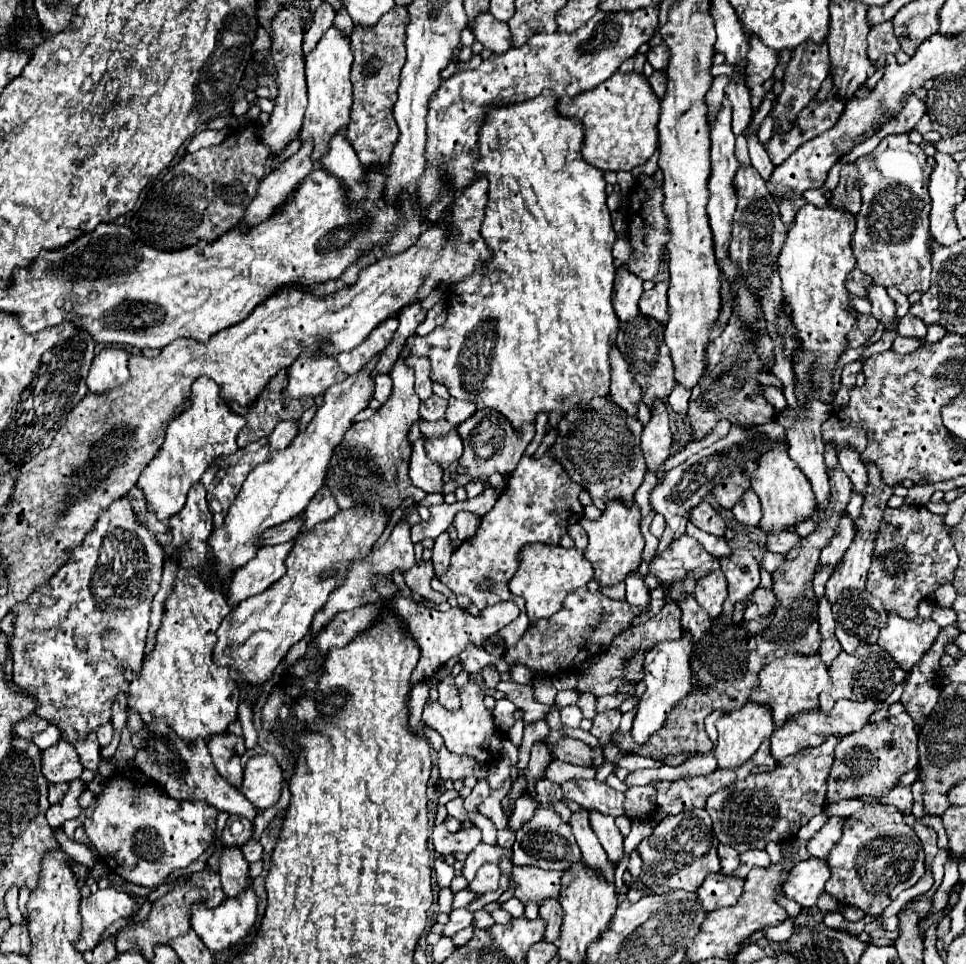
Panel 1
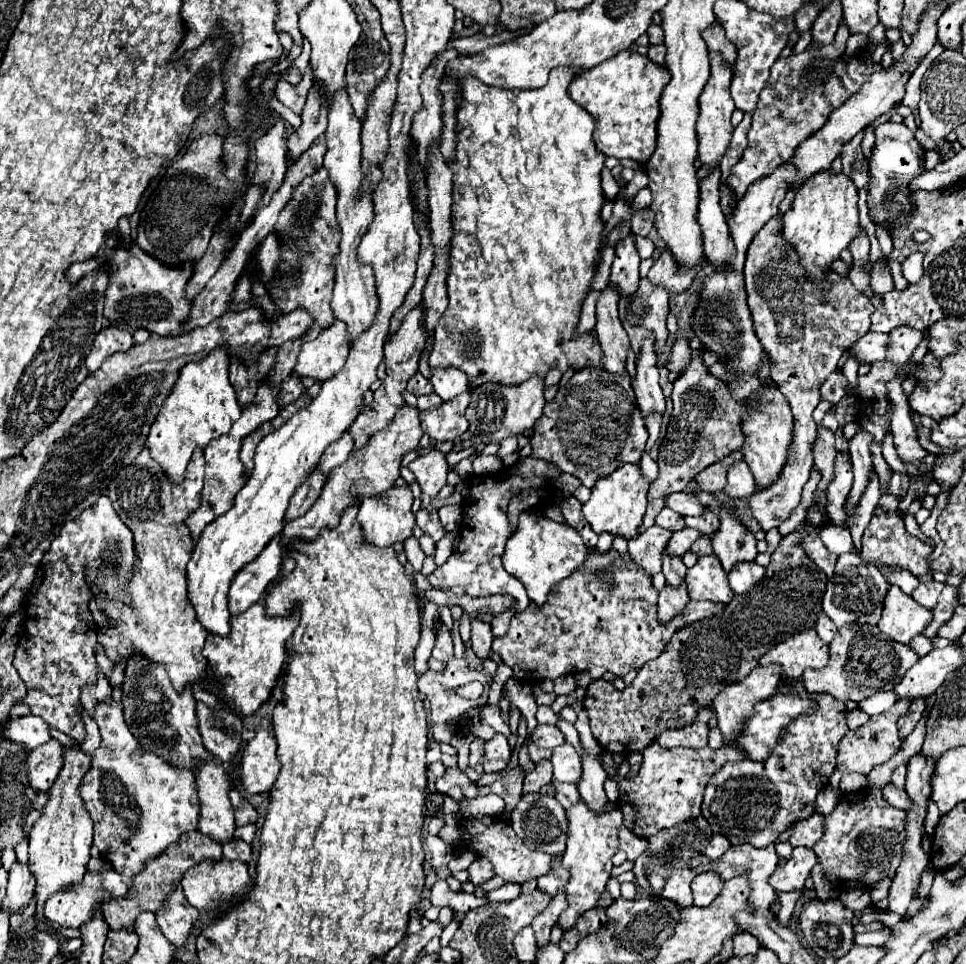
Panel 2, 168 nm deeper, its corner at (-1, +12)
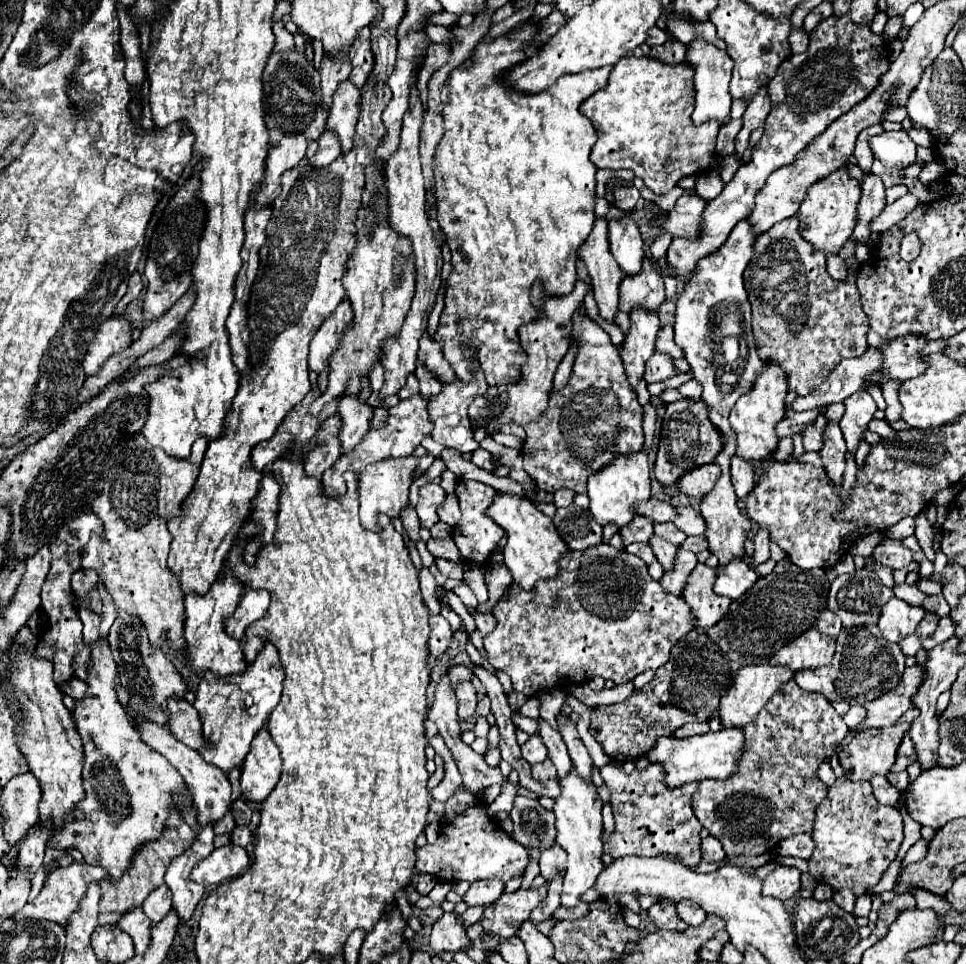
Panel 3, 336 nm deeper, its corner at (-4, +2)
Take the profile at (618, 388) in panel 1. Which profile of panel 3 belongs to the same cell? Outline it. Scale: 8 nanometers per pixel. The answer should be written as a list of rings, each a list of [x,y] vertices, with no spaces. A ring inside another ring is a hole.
[[[604,217],[594,221],[590,237],[578,249],[578,259],[584,261],[588,275],[592,279],[594,299],[598,303],[600,315],[606,321],[614,321],[618,311],[618,285],[622,281],[622,271],[608,247],[608,221]]]

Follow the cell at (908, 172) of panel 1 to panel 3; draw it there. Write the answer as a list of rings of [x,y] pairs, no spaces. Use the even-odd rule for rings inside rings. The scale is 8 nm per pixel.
[[[904,129],[888,131],[888,133],[884,131],[882,135],[872,137],[870,149],[872,149],[874,157],[880,163],[884,163],[886,167],[904,169],[910,163],[914,163],[914,159],[916,159],[916,145],[908,137],[908,133],[904,133]]]

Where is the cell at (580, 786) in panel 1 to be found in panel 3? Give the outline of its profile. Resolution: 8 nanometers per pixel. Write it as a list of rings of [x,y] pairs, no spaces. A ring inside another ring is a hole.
[[[538,719],[538,735],[542,737],[542,743],[548,749],[548,757],[558,769],[558,777],[564,777],[572,769],[572,761],[560,733],[554,727],[550,727],[544,719]]]

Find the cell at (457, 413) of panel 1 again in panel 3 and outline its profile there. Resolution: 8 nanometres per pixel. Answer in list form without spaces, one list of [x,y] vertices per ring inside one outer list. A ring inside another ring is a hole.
[[[422,335],[420,341],[420,349],[418,349],[418,359],[436,373],[438,381],[452,381],[454,379],[454,369],[452,365],[446,361],[446,357],[442,357],[442,347],[428,335]]]

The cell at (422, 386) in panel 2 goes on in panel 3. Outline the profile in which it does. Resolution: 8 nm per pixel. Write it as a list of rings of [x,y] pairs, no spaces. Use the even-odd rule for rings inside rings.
[[[410,375],[410,377],[406,379],[406,385],[398,391],[398,397],[400,397],[400,399],[408,399],[408,397],[412,397],[412,395],[416,395],[416,393],[420,393],[418,379],[416,379],[416,375]]]

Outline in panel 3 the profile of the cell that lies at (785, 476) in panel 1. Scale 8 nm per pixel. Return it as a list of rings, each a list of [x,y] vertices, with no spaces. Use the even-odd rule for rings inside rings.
[[[764,363],[762,373],[758,375],[758,381],[752,385],[750,393],[742,395],[730,413],[730,427],[736,433],[738,457],[752,461],[756,467],[762,465],[766,457],[772,457],[772,451],[778,447],[778,437],[774,427],[784,417],[786,393],[788,393],[788,385],[786,385],[786,377],[782,377],[782,369],[778,369],[778,365]]]

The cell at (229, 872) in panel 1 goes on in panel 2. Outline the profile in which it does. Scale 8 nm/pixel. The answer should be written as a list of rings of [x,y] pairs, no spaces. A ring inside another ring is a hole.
[[[215,757],[197,771],[197,787],[201,799],[199,831],[217,843],[229,843],[235,839],[233,807],[229,803],[231,781],[225,765]]]

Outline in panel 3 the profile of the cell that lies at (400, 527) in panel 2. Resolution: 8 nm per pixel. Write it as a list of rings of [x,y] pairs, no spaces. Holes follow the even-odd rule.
[[[392,457],[386,461],[378,461],[374,465],[368,465],[358,475],[358,501],[360,501],[360,521],[366,525],[366,529],[378,531],[378,513],[386,513],[388,517],[398,517],[400,509],[408,505],[408,489],[412,485],[414,473],[418,467],[418,457]]]

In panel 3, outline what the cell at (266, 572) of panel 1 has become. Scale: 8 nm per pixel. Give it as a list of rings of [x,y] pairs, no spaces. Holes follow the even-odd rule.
[[[260,589],[260,591],[246,591],[240,597],[234,615],[226,619],[226,633],[240,641],[244,637],[244,629],[252,621],[260,619],[266,613],[268,603],[270,603],[270,593],[268,591],[264,591],[264,589]]]

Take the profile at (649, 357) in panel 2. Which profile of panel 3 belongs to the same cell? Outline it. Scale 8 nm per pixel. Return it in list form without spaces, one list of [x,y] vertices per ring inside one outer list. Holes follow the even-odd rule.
[[[636,309],[630,313],[630,329],[622,341],[620,357],[632,387],[644,379],[644,365],[654,353],[658,329],[658,313],[646,313],[646,309]]]

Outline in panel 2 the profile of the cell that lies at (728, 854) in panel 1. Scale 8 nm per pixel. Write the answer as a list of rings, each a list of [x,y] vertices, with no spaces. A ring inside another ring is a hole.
[[[713,835],[711,843],[705,847],[703,855],[709,859],[719,859],[727,851],[727,847],[731,847],[731,843],[727,843],[727,839],[723,835]]]

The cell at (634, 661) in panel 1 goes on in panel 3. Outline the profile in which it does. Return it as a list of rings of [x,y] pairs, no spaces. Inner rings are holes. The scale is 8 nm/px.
[[[608,543],[594,545],[594,549],[566,553],[566,557],[562,557],[562,561],[558,561],[558,577],[554,577],[550,581],[538,581],[538,585],[534,585],[532,591],[524,591],[520,585],[514,585],[514,583],[510,585],[510,589],[514,589],[514,597],[502,597],[492,607],[492,615],[496,617],[496,627],[494,627],[492,633],[488,633],[484,637],[484,649],[488,653],[488,661],[492,663],[492,667],[508,673],[510,679],[512,679],[514,691],[520,691],[524,695],[532,695],[532,693],[542,691],[542,689],[564,689],[564,687],[580,685],[580,683],[586,683],[588,679],[592,679],[596,675],[600,675],[602,679],[612,679],[616,685],[628,683],[638,673],[642,673],[646,669],[656,671],[658,667],[666,665],[666,661],[670,659],[670,649],[676,645],[676,641],[686,637],[694,627],[690,607],[686,605],[686,601],[682,601],[682,597],[674,597],[672,593],[666,593],[662,589],[662,585],[650,577],[648,567],[646,567],[646,563],[642,559],[638,559],[638,557],[626,553],[626,551],[618,551]]]

